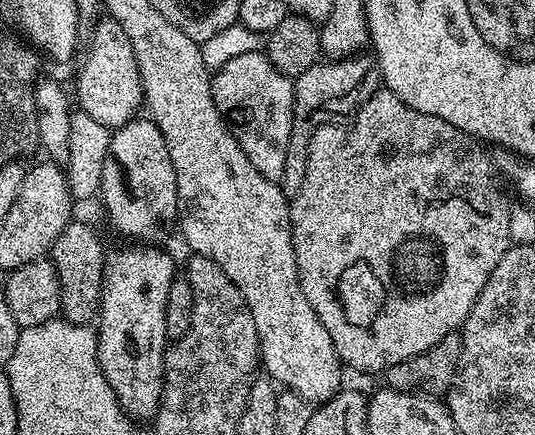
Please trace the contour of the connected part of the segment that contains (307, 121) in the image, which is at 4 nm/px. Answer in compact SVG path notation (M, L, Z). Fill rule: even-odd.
M370 54L350 55L347 59L320 61L313 69L305 69L295 84L295 108L293 109L293 129L289 137L289 153L285 153L285 173L281 180L283 192L294 197L305 181L307 150L311 144L311 134L326 123L334 123L350 116L363 106L363 102L373 97L381 87L379 64Z

